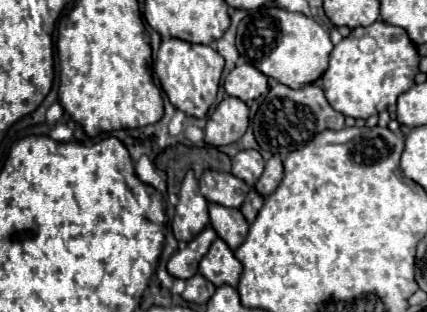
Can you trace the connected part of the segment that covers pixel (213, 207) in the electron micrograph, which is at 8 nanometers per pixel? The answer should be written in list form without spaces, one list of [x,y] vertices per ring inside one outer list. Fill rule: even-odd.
[[[210,203],[210,225],[218,233],[218,237],[228,243],[232,251],[242,245],[250,227],[240,209],[230,209],[218,203]]]

